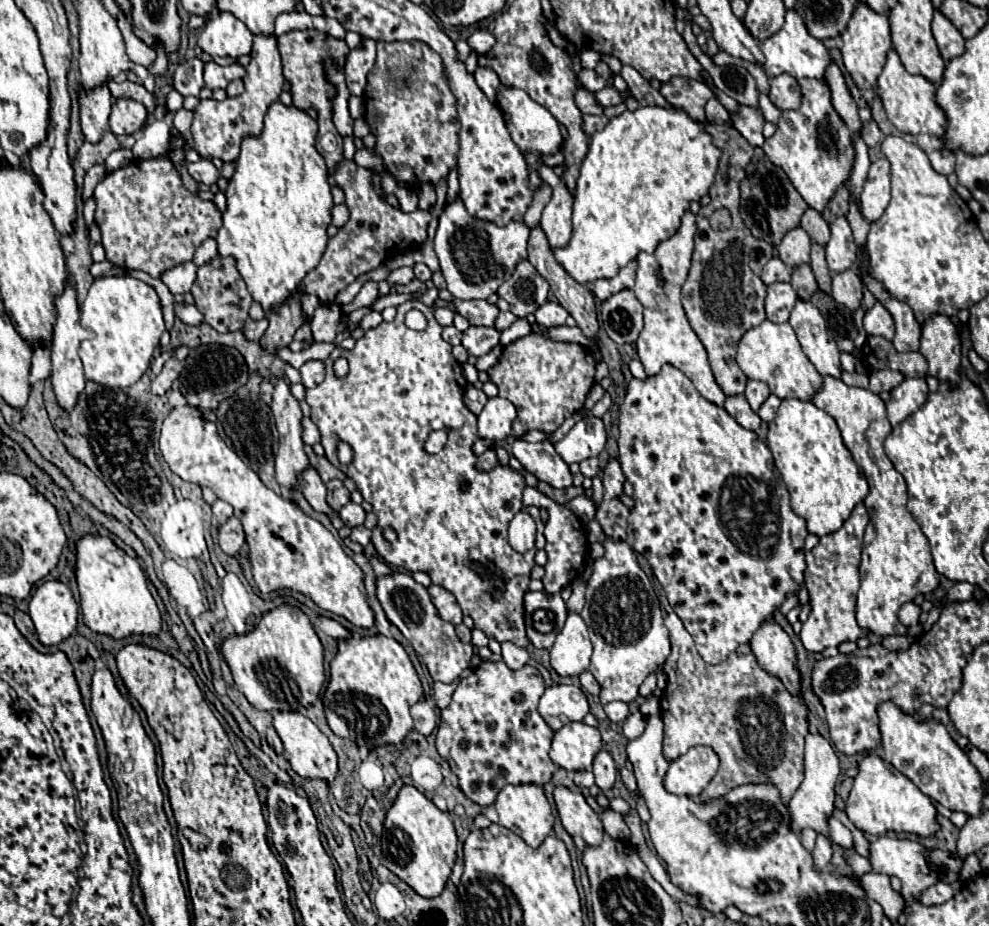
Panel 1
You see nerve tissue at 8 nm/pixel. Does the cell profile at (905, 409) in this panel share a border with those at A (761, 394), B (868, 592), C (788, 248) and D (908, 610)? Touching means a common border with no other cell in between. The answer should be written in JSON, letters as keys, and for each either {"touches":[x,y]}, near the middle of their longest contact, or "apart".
{"A":"apart","B":{"touches":[886,416]},"C":"apart","D":"apart"}

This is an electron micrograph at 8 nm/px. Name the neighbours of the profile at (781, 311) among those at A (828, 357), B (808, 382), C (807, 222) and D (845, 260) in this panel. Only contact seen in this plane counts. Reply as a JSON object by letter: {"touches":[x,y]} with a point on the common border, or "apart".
{"A":{"touches":[792,309]},"B":{"touches":[775,321]},"C":"apart","D":"apart"}

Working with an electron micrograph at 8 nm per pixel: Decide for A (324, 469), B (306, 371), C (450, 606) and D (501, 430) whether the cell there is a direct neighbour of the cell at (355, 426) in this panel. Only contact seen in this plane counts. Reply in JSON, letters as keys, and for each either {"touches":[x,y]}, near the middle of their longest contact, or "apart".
{"A":{"touches":[335,466]},"B":{"touches":[323,380]},"C":{"touches":[452,594]},"D":{"touches":[476,427]}}

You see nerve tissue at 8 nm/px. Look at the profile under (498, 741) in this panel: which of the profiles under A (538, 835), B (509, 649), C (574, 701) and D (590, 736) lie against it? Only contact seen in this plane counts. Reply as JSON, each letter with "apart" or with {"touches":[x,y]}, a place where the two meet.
{"A":{"touches":[516,784]},"B":{"touches":[513,668]},"C":{"touches":[540,713]},"D":{"touches":[549,752]}}

